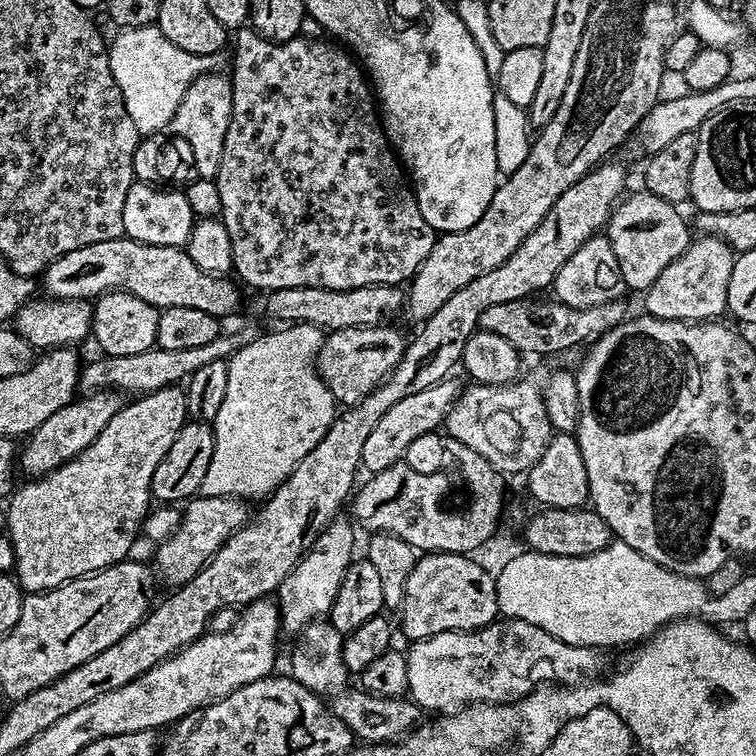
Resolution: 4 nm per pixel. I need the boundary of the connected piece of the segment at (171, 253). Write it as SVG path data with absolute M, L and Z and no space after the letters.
M127 238L110 242L94 242L90 246L82 246L78 250L70 250L62 254L44 269L43 280L44 288L48 291L45 293L53 300L78 298L95 301L96 297L103 296L106 292L129 292L142 298L142 302L150 302L150 306L161 310L170 306L190 306L194 310L206 310L206 314L217 318L230 315L240 304L240 292L236 289L237 281L228 276L211 276L198 270L198 266L194 266L194 262L184 248L150 246Z

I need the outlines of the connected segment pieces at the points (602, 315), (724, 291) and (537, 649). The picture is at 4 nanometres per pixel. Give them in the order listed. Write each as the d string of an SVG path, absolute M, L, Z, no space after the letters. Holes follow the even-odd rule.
M549 298L539 304L539 299L498 302L498 306L489 306L482 313L480 328L490 334L499 334L510 342L522 354L533 352L536 356L552 356L555 352L568 352L579 344L587 345L596 337L618 326L625 319L623 303L611 300L608 304L593 308L575 308L566 306L555 298Z
M697 235L685 250L643 293L643 311L663 320L691 320L703 322L725 315L728 307L730 270L734 270L737 253L725 240L713 236ZM697 239L697 240L696 240Z
M497 618L485 628L475 628L469 632L434 634L425 640L415 641L411 647L406 652L407 695L428 714L461 712L469 704L511 704L541 686L575 686L585 678L595 677L592 675L604 668L604 660L600 657L603 655L597 649L570 646L530 622L507 618Z

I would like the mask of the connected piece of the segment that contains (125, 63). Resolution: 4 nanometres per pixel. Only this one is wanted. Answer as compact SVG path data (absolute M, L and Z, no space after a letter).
M155 24L125 28L115 34L117 36L113 40L111 37L108 44L110 70L114 74L114 82L118 82L118 90L122 90L122 98L130 118L134 118L134 126L142 134L165 131L178 110L178 102L182 102L182 94L186 94L194 78L221 67L219 55L190 54L174 46L174 42L170 42L170 38L166 38Z

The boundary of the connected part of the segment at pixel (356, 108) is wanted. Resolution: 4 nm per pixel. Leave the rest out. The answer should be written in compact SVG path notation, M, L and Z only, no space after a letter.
M250 26L239 29L234 36L236 57L232 60L232 72L230 71L232 113L230 126L226 130L226 142L222 146L222 166L218 170L215 182L221 199L218 216L224 221L230 234L230 246L234 250L232 267L235 275L241 281L244 279L250 287L269 292L286 287L324 287L326 290L346 291L354 287L370 287L375 284L403 285L411 281L418 266L422 266L438 234L426 222L426 218L422 218L422 210L418 210L413 185L385 133L365 69L343 47L327 39L304 39L297 38L277 44L274 40L262 38Z

